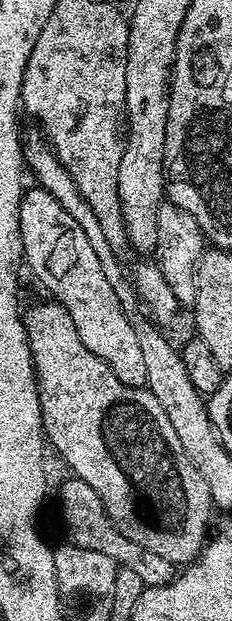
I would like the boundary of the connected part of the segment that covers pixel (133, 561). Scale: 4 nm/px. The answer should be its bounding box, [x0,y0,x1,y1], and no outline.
[59,478,177,588]

